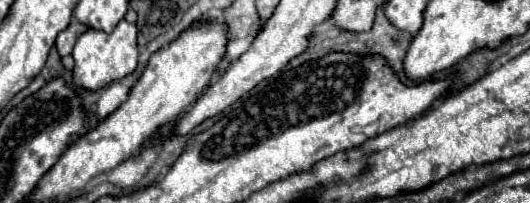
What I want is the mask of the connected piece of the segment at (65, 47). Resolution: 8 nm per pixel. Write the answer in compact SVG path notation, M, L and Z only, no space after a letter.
M72 20L72 22L68 24L68 28L66 28L64 32L60 32L58 38L56 38L56 50L58 50L58 54L60 54L60 56L68 56L68 54L72 52L74 44L76 44L76 38L78 38L80 34L84 34L86 30L88 30L88 28L86 28L84 24L80 24L78 20Z

